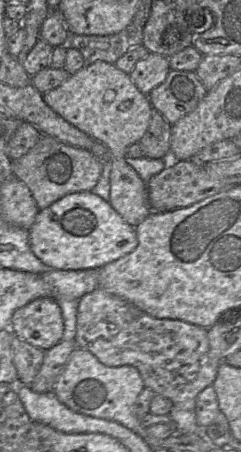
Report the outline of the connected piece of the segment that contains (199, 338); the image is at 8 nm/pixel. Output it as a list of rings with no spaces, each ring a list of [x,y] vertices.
[[[97,288],[94,291],[84,295],[77,301],[77,323],[75,333],[76,347],[83,348],[91,352],[102,364],[108,367],[117,367],[122,365],[132,365],[137,368],[143,379],[144,387],[151,389],[155,394],[159,394],[168,398],[171,401],[172,409],[170,410],[171,424],[174,427],[174,433],[177,434],[195,434],[200,433],[202,428],[196,421],[196,399],[198,394],[207,386],[212,386],[218,372],[218,367],[223,361],[214,350],[210,348],[207,329],[198,325],[190,324],[182,320],[172,319],[158,319],[145,313],[134,304],[113,295],[101,288]]]

